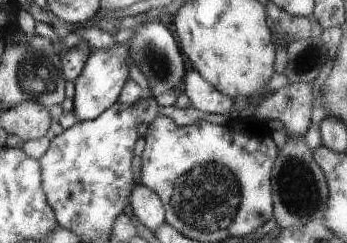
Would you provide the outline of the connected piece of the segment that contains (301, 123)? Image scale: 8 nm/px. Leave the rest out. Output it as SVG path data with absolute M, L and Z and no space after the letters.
M312 82L311 83L290 83L274 91L273 95L258 104L254 111L254 117L259 120L279 119L284 125L282 137L296 137L303 139L310 128L312 115Z

